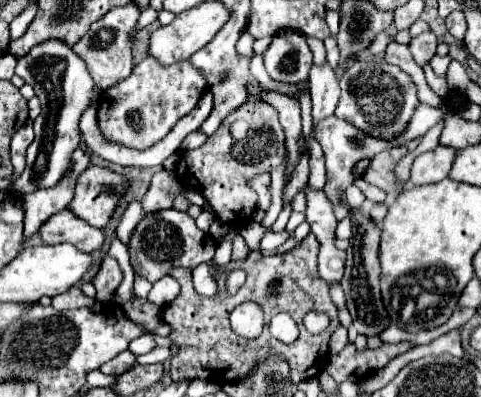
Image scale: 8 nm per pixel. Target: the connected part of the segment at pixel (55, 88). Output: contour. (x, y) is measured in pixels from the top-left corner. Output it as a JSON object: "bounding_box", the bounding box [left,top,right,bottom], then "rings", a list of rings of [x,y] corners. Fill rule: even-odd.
{"bounding_box":[16,40,100,192],"rings":[[[48,40],[32,48],[28,56],[18,60],[16,74],[34,86],[36,96],[42,102],[42,114],[34,120],[36,138],[28,146],[26,170],[16,182],[16,192],[36,192],[36,188],[56,186],[60,176],[68,172],[68,164],[72,164],[72,152],[82,142],[78,126],[80,118],[92,104],[98,104],[100,92],[94,90],[96,84],[84,62],[72,52],[72,48],[58,40]]]}

